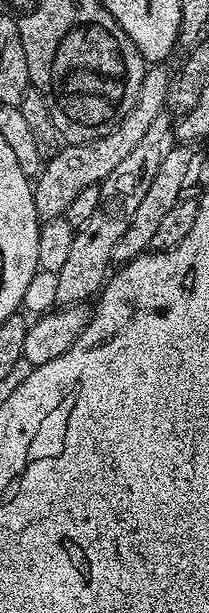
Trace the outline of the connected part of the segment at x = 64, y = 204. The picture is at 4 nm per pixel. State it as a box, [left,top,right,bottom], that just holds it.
[33,67,171,221]

